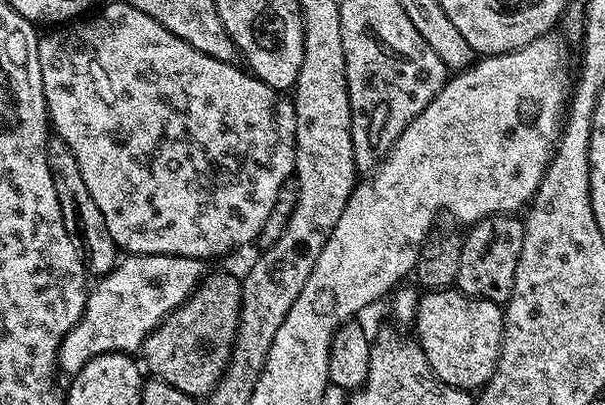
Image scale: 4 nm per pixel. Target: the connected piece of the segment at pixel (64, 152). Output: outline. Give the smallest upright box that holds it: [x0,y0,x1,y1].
[46,136,119,275]

